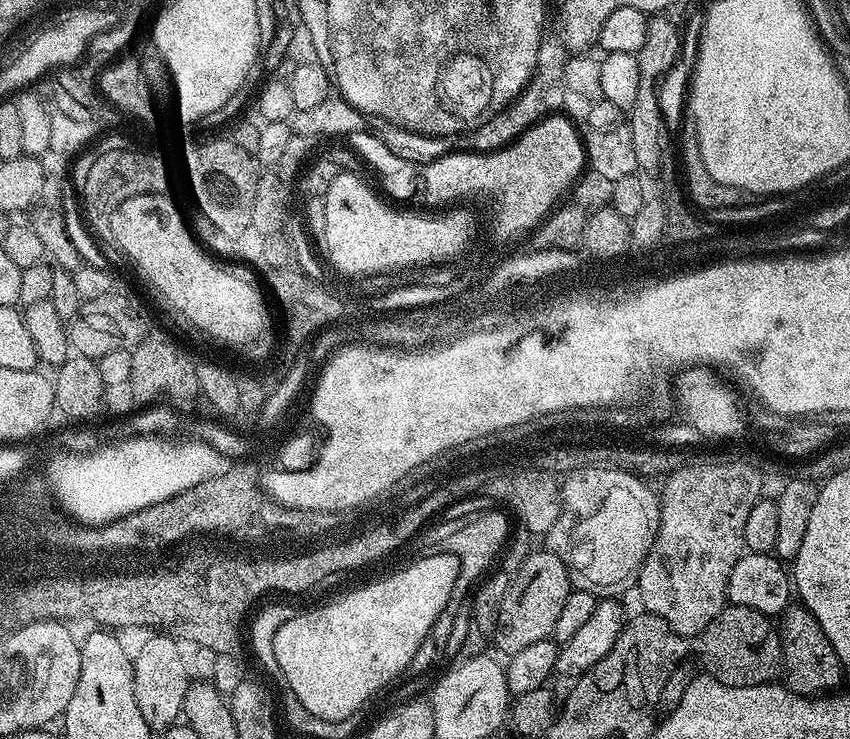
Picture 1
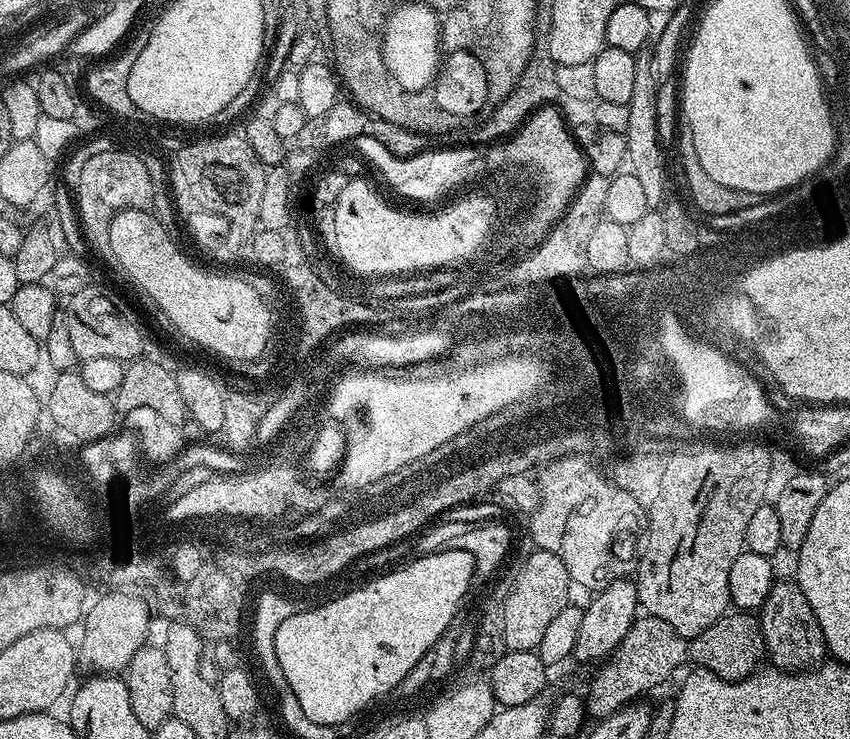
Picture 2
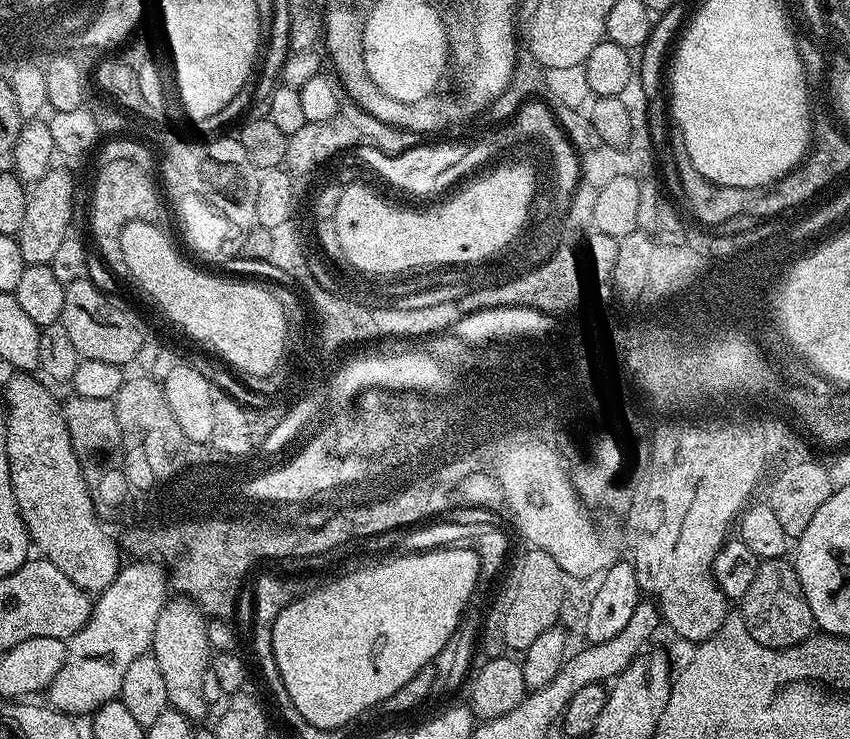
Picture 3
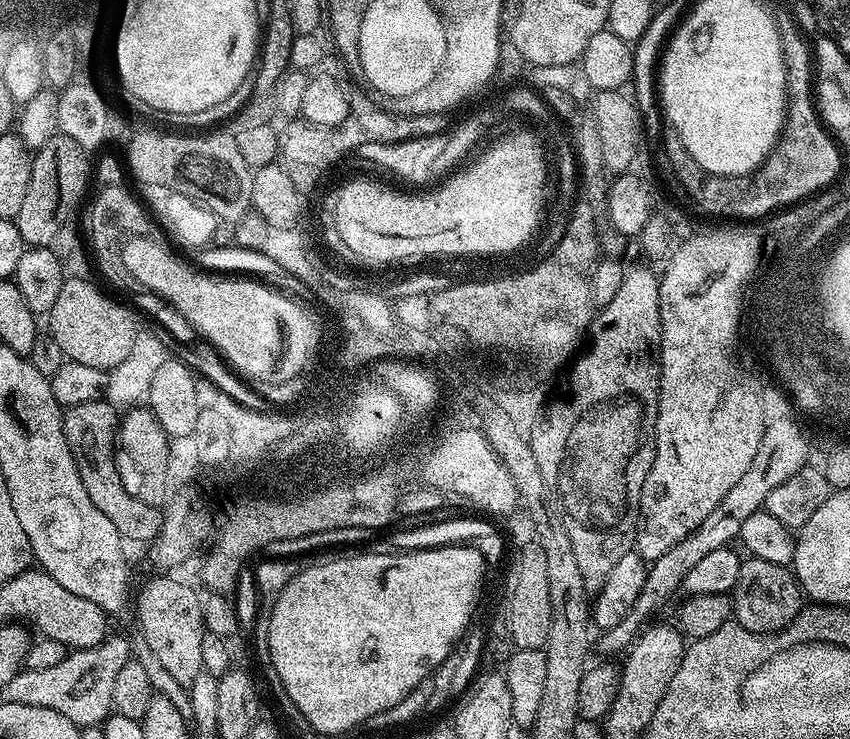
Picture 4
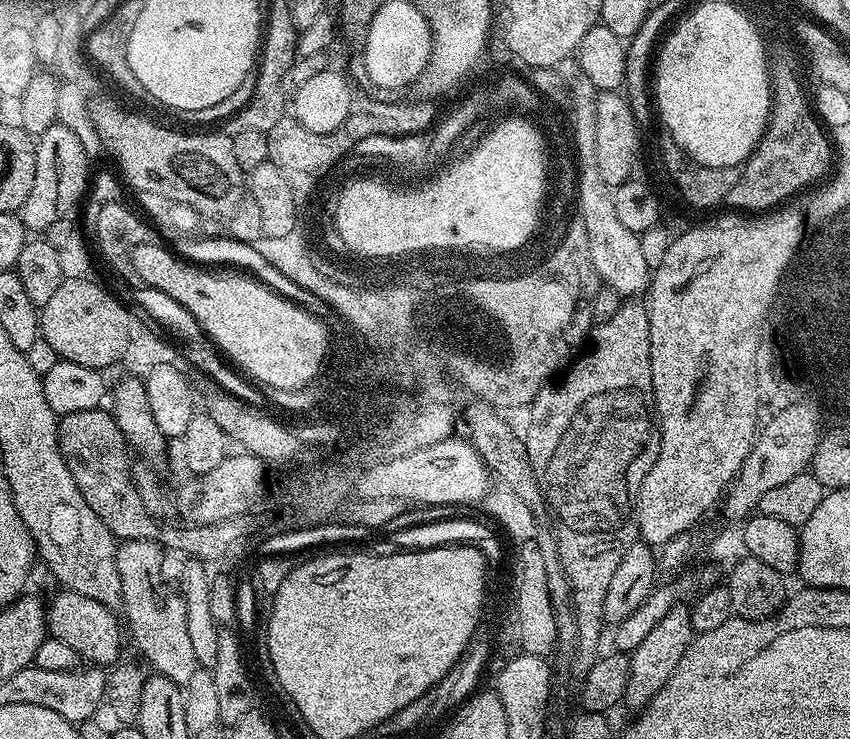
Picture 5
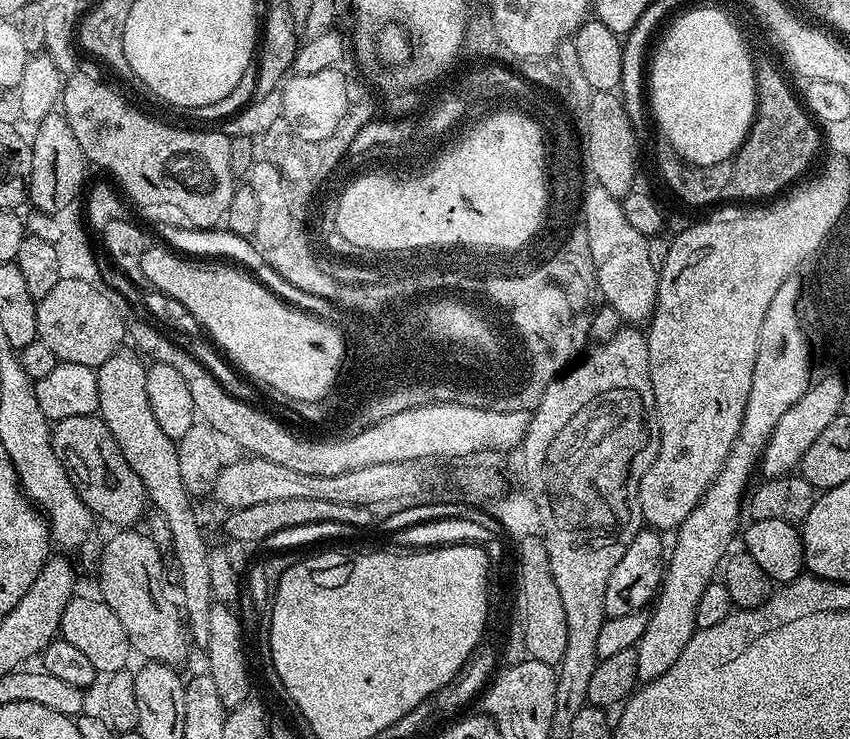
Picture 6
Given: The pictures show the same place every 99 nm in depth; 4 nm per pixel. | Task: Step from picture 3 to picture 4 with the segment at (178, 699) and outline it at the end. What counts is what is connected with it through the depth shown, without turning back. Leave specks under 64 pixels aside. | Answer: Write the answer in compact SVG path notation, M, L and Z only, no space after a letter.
M156 580L141 592L138 612L140 614L138 632L139 635L143 636L146 646L150 646L150 650L154 650L158 662L175 681L185 686L191 685L198 674L204 671L202 642L206 638L206 633L204 631L204 619L202 618L201 593L196 593L190 585L183 584L180 580Z

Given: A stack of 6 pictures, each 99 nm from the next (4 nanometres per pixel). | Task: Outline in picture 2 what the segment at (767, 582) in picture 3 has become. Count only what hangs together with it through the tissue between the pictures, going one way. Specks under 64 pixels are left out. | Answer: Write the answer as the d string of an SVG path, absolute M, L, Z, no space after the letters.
M777 579L773 583L766 602L758 610L758 619L767 655L770 660L772 656L771 663L775 667L785 670L811 670L825 659L822 626L818 626L818 618L814 618L814 610L810 610L810 602L806 602L806 594L802 594L795 579Z

